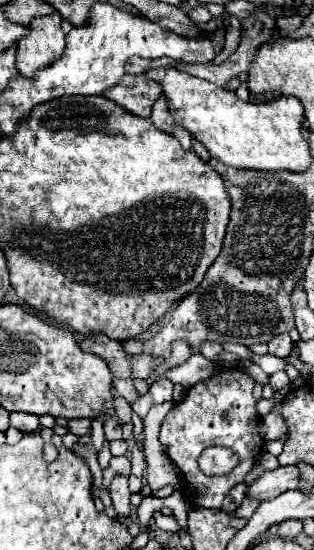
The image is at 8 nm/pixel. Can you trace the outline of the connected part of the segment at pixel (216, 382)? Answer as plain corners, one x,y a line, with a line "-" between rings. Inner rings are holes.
222,370
216,376
198,382
186,394
186,398
170,410
160,428
160,442
166,448
170,460
180,468
184,476
184,494
192,506
220,508
224,496
232,486
240,484
252,470
256,456
264,448
264,440
258,434
258,412
252,396
254,380
240,370
-
208,446
226,446
240,456
240,464
226,476
206,476
198,468
198,456

